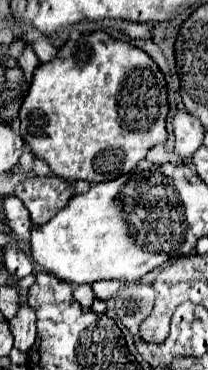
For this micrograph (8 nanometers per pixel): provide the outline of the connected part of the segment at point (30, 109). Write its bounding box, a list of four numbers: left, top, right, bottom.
[20,30,168,184]

